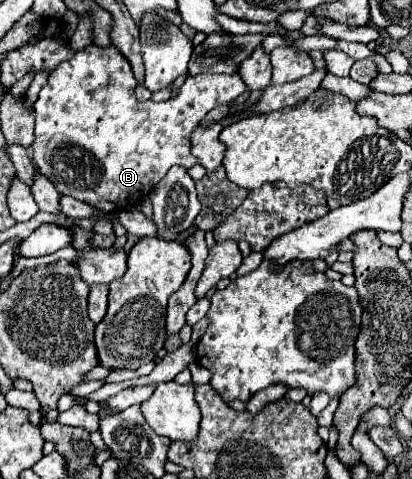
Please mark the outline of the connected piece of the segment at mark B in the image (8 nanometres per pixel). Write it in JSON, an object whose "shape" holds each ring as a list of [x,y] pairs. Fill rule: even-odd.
{"shape":[[[89,45],[69,61],[59,63],[55,71],[49,73],[47,85],[39,91],[35,103],[35,143],[33,161],[41,175],[45,175],[61,195],[71,195],[79,201],[91,203],[107,213],[117,207],[127,207],[129,201],[137,201],[151,193],[151,189],[163,179],[163,175],[173,167],[193,167],[197,159],[191,155],[191,133],[197,123],[219,105],[227,105],[245,93],[245,83],[237,73],[233,75],[195,75],[187,77],[175,99],[167,103],[145,101],[139,103],[135,89],[137,81],[133,77],[129,61],[115,47]]]}

